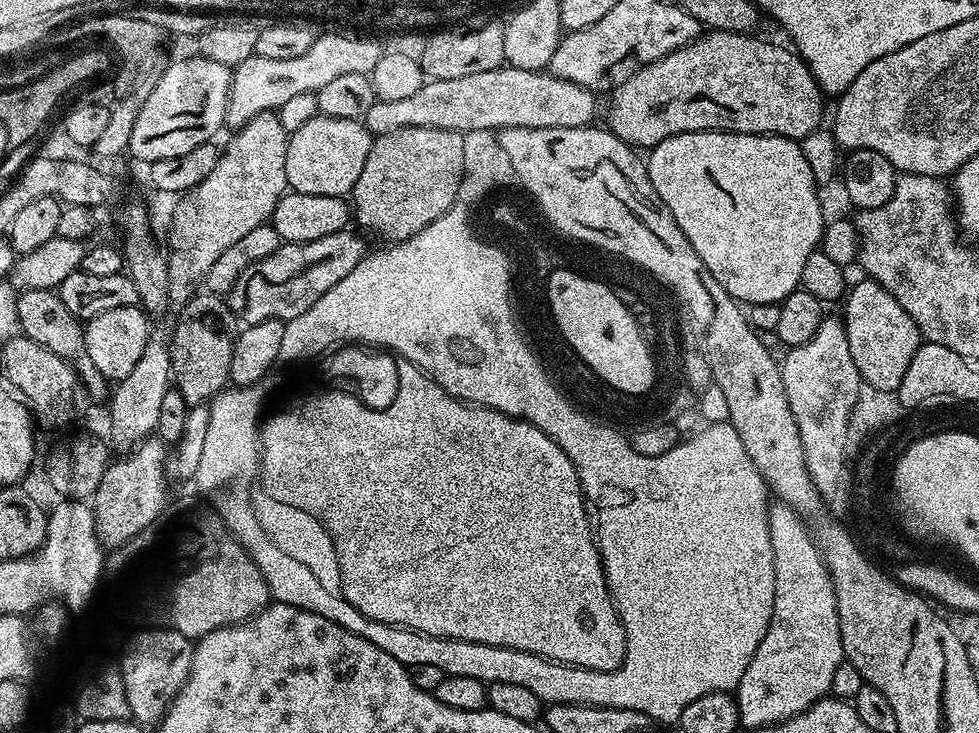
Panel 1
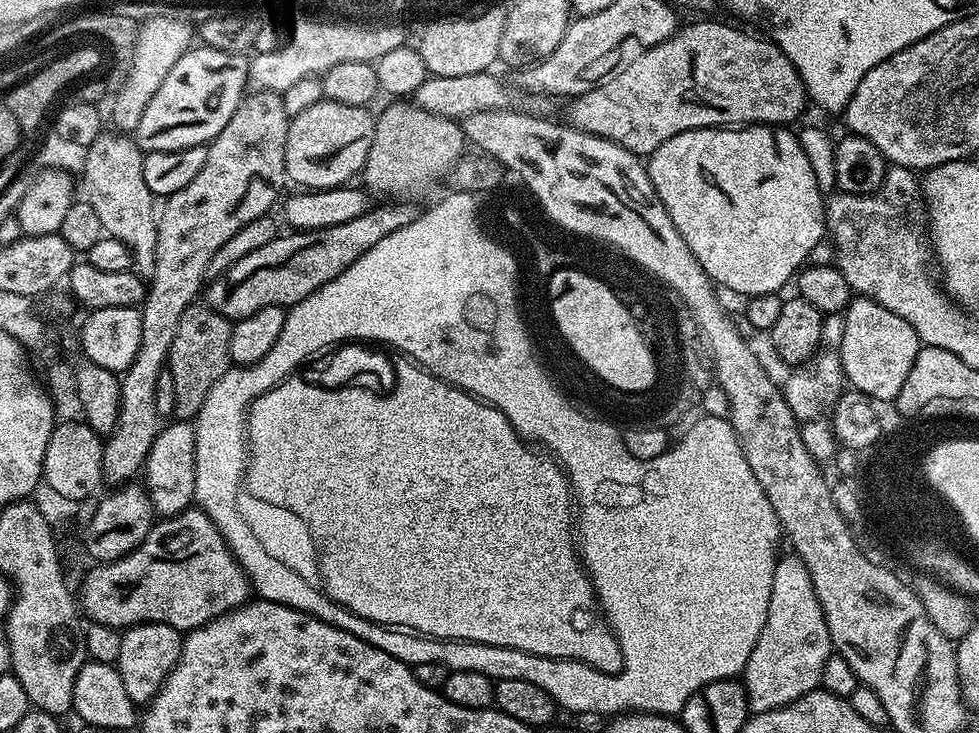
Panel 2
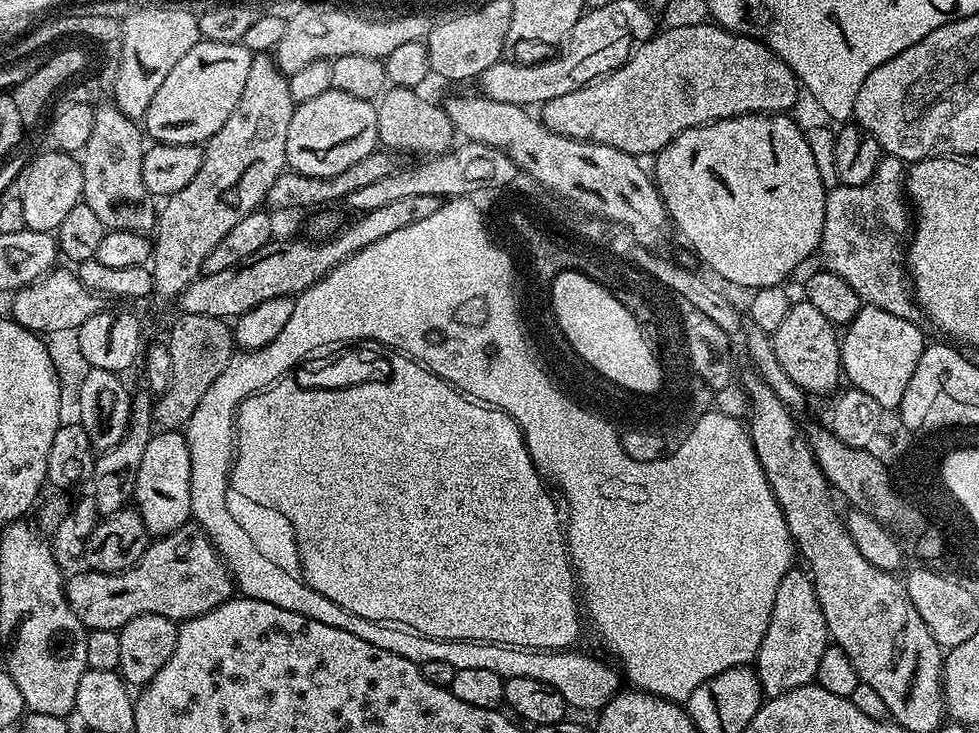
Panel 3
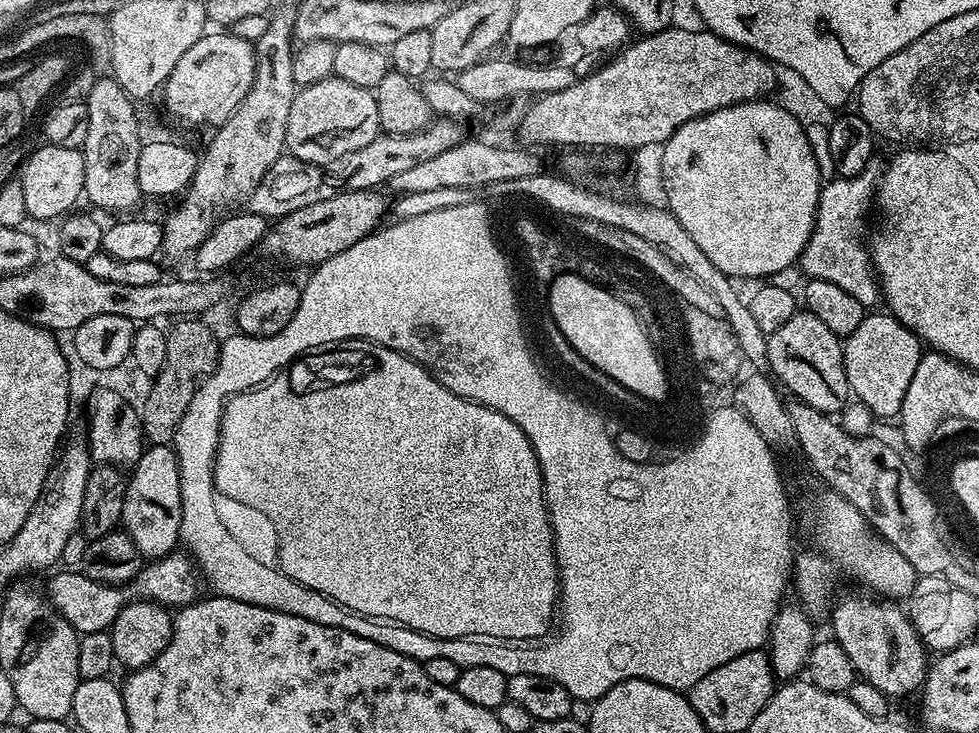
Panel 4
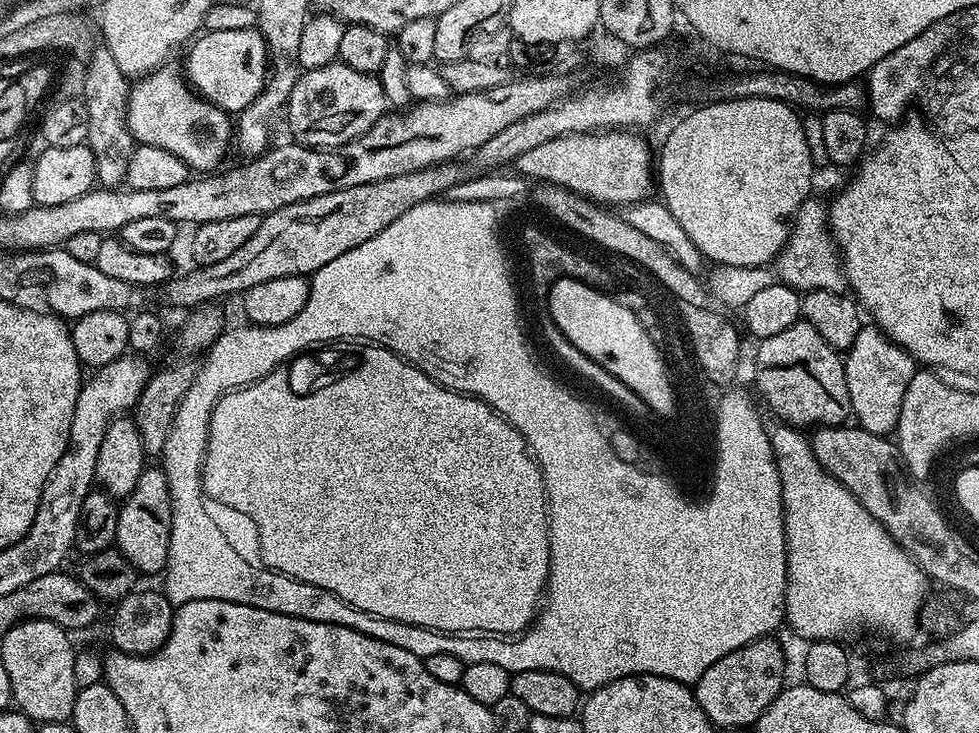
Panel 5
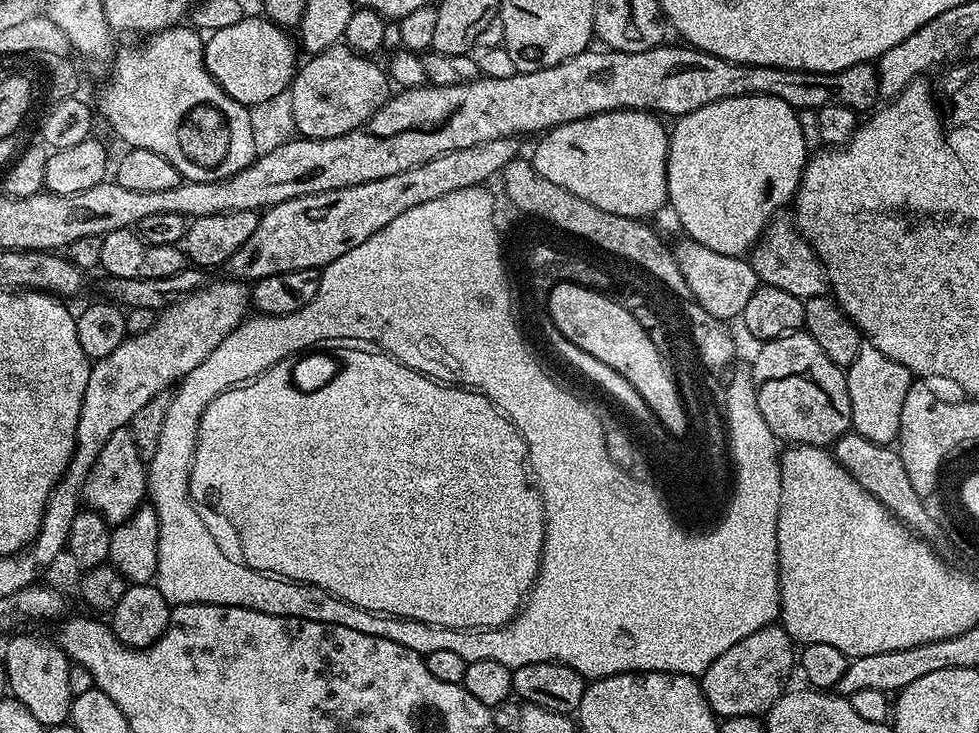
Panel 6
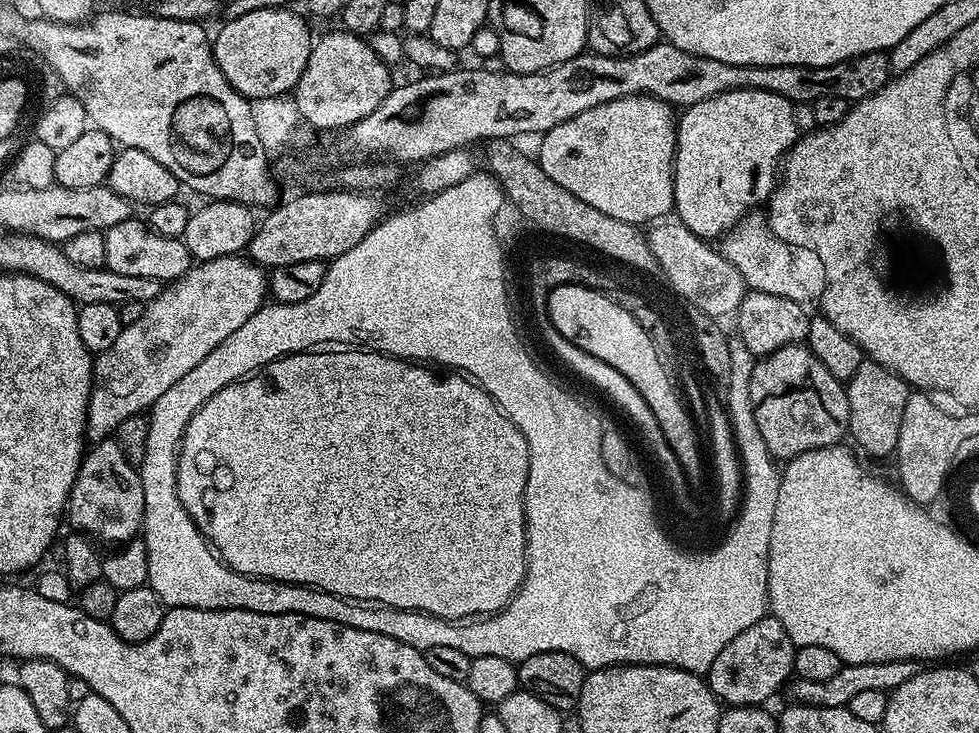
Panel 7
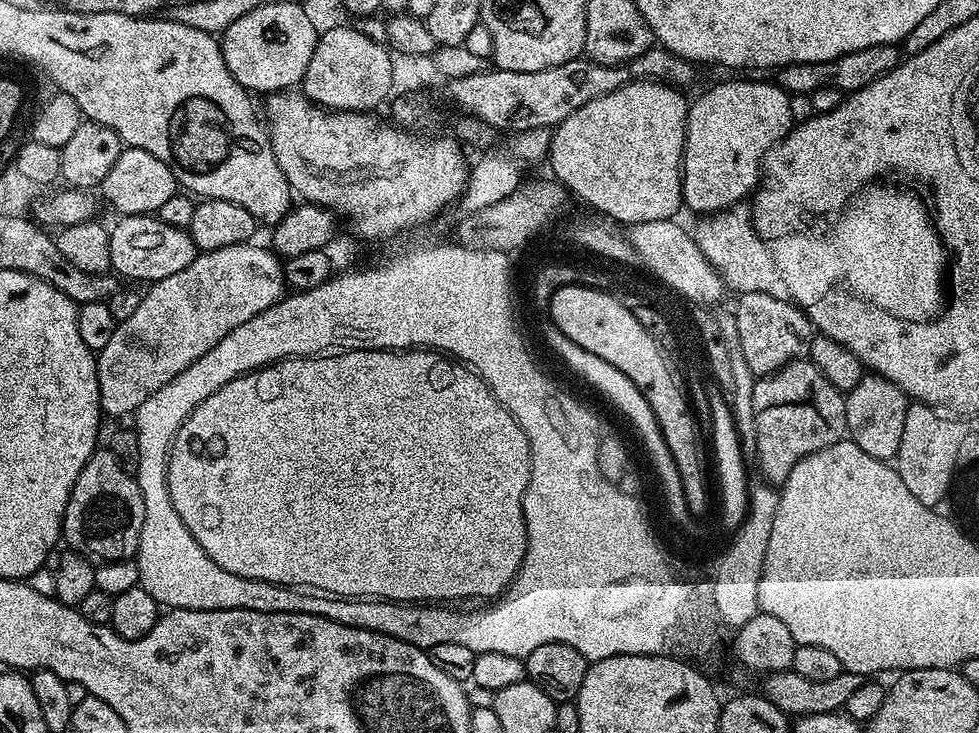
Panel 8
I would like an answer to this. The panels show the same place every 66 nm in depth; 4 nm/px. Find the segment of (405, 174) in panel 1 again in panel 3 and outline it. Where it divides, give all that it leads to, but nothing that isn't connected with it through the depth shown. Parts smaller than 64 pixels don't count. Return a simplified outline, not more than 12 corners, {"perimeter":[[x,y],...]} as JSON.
{"perimeter":[[392,86],[376,104],[379,143],[431,158],[454,129],[423,91]]}

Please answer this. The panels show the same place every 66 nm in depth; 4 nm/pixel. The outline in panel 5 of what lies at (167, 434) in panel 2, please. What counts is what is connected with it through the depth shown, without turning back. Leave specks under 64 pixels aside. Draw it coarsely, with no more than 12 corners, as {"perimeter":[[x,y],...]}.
{"perimeter":[[145,467],[116,514],[115,547],[152,576],[168,567],[170,490]]}

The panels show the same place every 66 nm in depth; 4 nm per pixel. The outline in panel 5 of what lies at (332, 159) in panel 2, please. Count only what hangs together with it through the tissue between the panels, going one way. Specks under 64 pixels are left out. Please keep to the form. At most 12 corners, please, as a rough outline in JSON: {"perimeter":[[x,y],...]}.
{"perimeter":[[342,63],[301,71],[291,139],[341,148],[389,107],[379,79]]}

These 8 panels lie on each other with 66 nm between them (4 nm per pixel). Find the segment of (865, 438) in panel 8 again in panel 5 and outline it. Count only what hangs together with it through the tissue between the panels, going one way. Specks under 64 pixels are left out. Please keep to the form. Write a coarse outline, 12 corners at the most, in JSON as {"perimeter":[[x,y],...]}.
{"perimeter":[[861,326],[843,362],[855,423],[895,433],[918,361]]}

